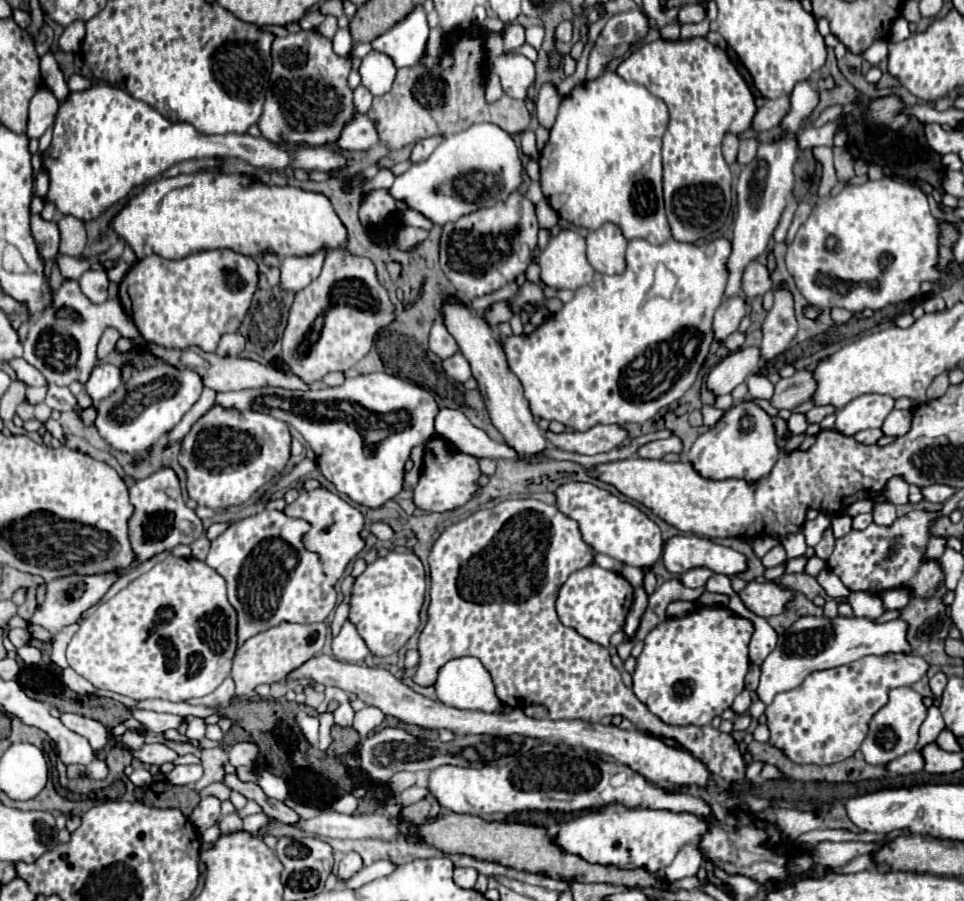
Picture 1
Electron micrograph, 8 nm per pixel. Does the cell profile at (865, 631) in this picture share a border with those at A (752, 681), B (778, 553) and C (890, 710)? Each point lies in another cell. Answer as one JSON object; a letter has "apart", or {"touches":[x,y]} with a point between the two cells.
{"A":{"touches":[759,679]},"B":"apart","C":"apart"}

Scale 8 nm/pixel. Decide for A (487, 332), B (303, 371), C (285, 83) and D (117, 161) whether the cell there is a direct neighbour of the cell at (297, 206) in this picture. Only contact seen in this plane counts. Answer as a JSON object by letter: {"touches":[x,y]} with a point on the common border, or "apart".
{"A":"apart","B":{"touches":[336,248]},"C":"apart","D":{"touches":[151,181]}}

